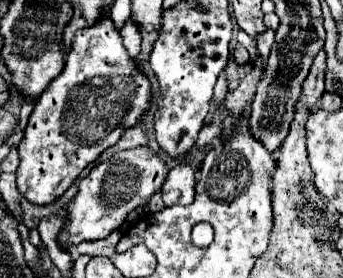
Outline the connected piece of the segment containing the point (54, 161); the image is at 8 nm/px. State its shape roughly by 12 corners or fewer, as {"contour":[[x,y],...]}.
{"contour":[[110,18],[36,100],[16,184],[52,204],[152,98]]}

